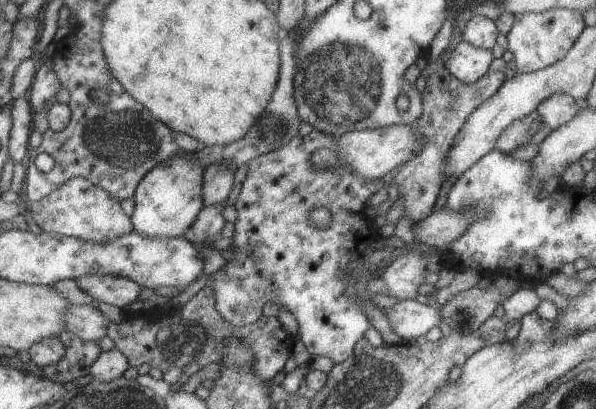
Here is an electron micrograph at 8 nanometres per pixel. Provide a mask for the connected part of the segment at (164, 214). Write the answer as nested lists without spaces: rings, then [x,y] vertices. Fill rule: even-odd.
[[[174,156],[154,168],[139,184],[135,196],[136,209],[132,217],[136,231],[154,238],[184,237],[206,208],[206,171],[206,166],[198,158],[184,156]]]

